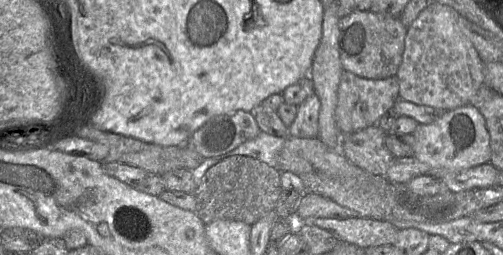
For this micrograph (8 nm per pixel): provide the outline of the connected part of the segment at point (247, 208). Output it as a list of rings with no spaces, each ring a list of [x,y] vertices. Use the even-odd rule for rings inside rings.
[[[235,155],[210,167],[193,194],[196,196],[195,213],[208,224],[214,220],[242,221],[250,226],[275,210],[283,190],[281,172],[263,161],[244,155]]]

